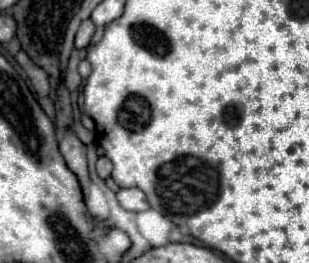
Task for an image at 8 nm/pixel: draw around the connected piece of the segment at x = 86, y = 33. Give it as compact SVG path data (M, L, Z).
M91 19L83 21L77 31L77 37L75 37L75 49L85 49L89 45L93 33L95 33L95 23Z

